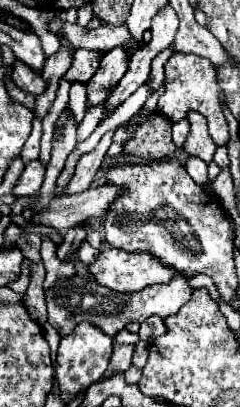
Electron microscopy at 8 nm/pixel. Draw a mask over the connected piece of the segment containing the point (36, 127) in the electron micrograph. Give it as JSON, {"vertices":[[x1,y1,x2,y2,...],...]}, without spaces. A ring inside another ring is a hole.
{"vertices":[[35,117,35,119,33,119,33,133,31,133,31,137,27,139,27,143,23,145,23,151,21,151,21,159,23,159,25,163,39,159,39,143,41,143,41,135,43,135,41,119]]}

